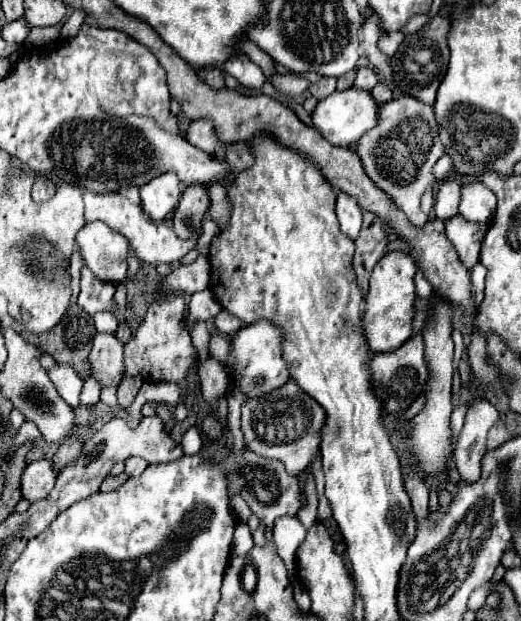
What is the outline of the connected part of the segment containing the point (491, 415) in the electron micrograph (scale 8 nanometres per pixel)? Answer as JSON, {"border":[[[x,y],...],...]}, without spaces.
{"border":[[[478,400],[468,410],[464,428],[454,448],[456,468],[462,482],[476,482],[480,478],[480,460],[486,454],[486,436],[496,422],[498,412],[488,400]]]}

